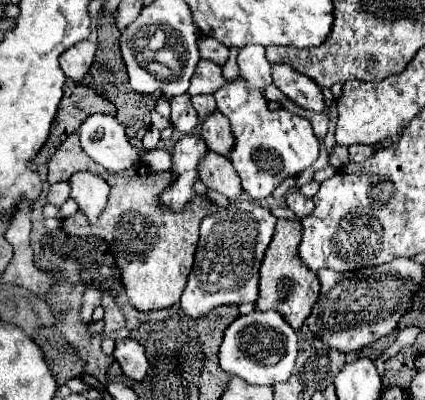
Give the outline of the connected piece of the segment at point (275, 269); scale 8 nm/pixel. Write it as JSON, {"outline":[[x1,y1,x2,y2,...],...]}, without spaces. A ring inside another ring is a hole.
{"outline":[[277,219,273,241,269,243,269,249,261,263,261,281,259,281,259,299,257,299,257,309,279,311,293,329,301,329,321,291,317,275,311,269,307,269,299,259,297,253,299,241,301,241,301,225,297,229,295,221]]}

